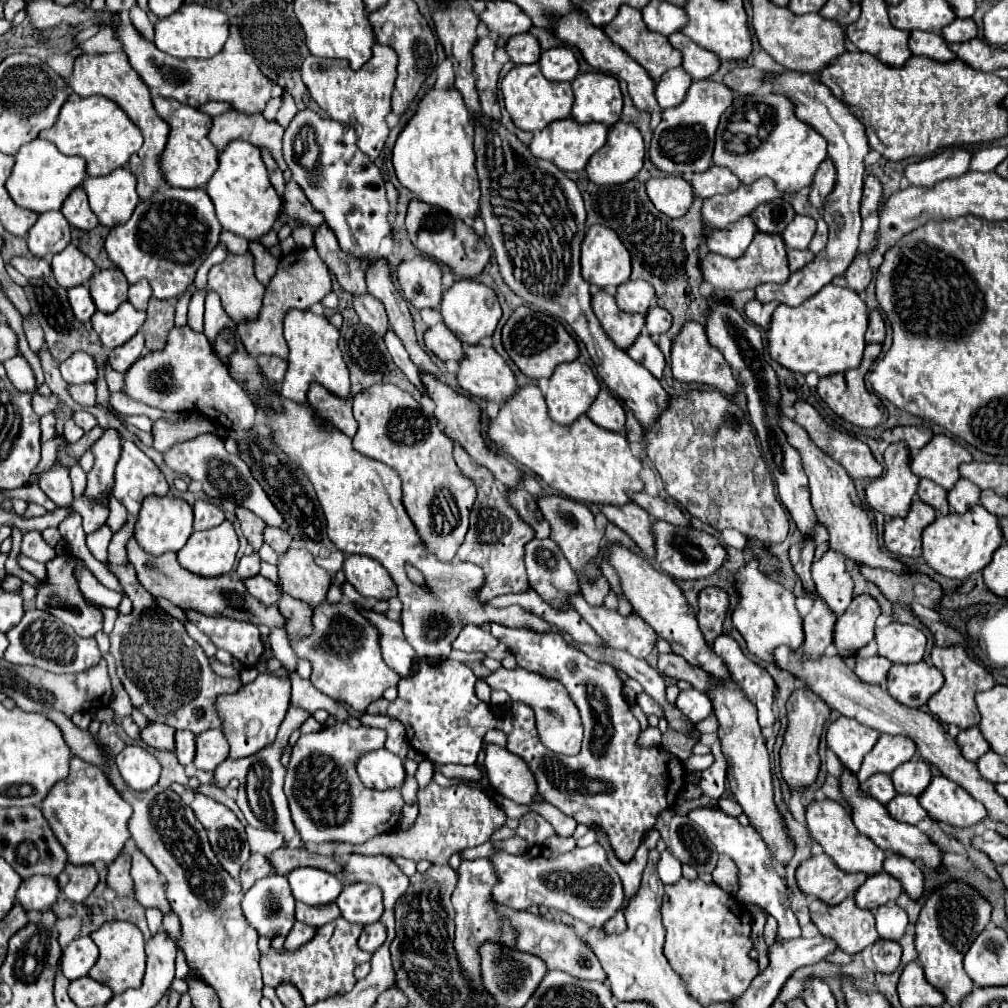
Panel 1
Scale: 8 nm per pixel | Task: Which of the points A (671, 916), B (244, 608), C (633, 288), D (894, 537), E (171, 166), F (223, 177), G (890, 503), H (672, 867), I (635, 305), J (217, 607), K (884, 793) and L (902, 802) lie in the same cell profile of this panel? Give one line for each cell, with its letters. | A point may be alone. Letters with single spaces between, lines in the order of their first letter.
A
B J
C I
D
E
F
G
H
K
L

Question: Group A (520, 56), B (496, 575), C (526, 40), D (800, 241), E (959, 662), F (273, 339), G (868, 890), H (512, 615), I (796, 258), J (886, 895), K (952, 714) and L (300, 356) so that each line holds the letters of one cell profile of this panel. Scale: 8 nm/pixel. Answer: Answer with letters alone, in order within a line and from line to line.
A C
B
D
E K
F
G J
H
I
L

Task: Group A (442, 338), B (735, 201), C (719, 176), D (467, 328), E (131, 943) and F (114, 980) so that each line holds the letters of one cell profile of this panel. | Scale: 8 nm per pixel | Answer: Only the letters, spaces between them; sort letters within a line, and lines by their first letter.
A
B
C
D
E F

